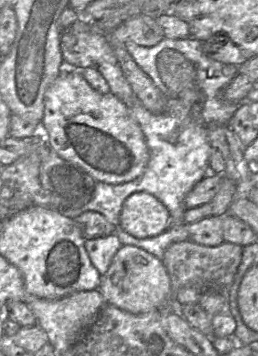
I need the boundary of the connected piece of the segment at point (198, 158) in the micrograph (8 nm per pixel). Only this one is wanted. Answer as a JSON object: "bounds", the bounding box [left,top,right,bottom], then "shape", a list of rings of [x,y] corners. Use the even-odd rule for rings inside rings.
{"bounds":[62,37,240,260],"shape":[[[192,37],[176,40],[164,38],[151,47],[140,46],[134,42],[125,43],[126,50],[135,63],[152,79],[166,99],[166,110],[162,114],[149,112],[140,102],[130,106],[146,140],[149,150],[148,164],[143,174],[130,182],[96,182],[90,201],[79,209],[62,210],[65,216],[74,219],[88,211],[99,212],[116,227],[114,233],[122,245],[139,247],[160,260],[169,245],[189,240],[189,224],[184,221],[187,210],[184,199],[209,173],[209,159],[213,151],[209,128],[212,125],[228,126],[240,105],[221,98],[222,90],[237,76],[239,67],[210,58],[203,51],[204,43]],[[134,192],[150,193],[165,205],[170,213],[167,230],[154,237],[136,238],[119,227],[123,202]]]}

